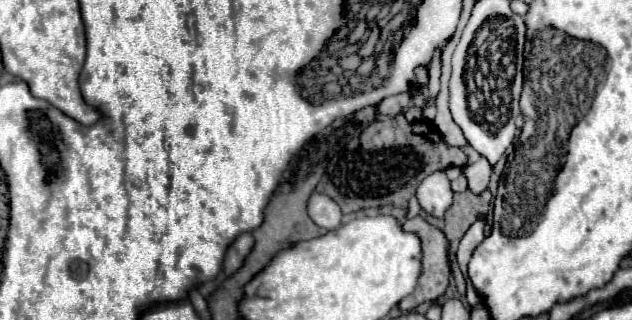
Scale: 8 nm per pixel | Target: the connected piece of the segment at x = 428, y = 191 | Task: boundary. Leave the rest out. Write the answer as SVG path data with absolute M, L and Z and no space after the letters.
M435 172L427 176L417 188L417 200L427 214L443 218L443 214L449 210L453 202L453 190L445 172Z

